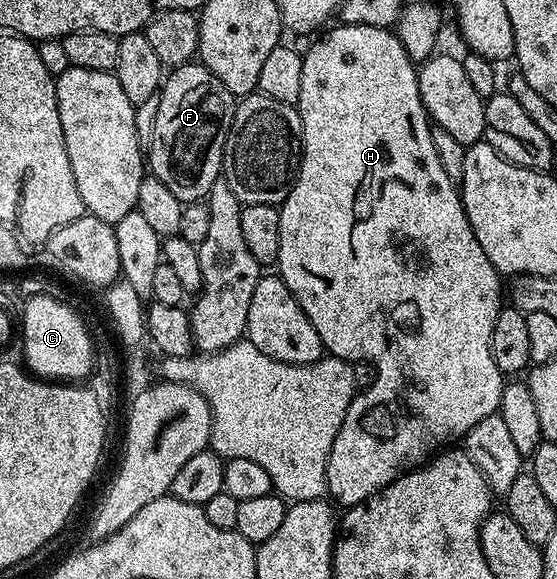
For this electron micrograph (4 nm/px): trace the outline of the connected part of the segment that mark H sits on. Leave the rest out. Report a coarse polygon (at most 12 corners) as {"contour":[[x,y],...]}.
{"contour":[[396,31],[304,53],[276,267],[377,370],[352,506],[500,409],[503,277]]}

